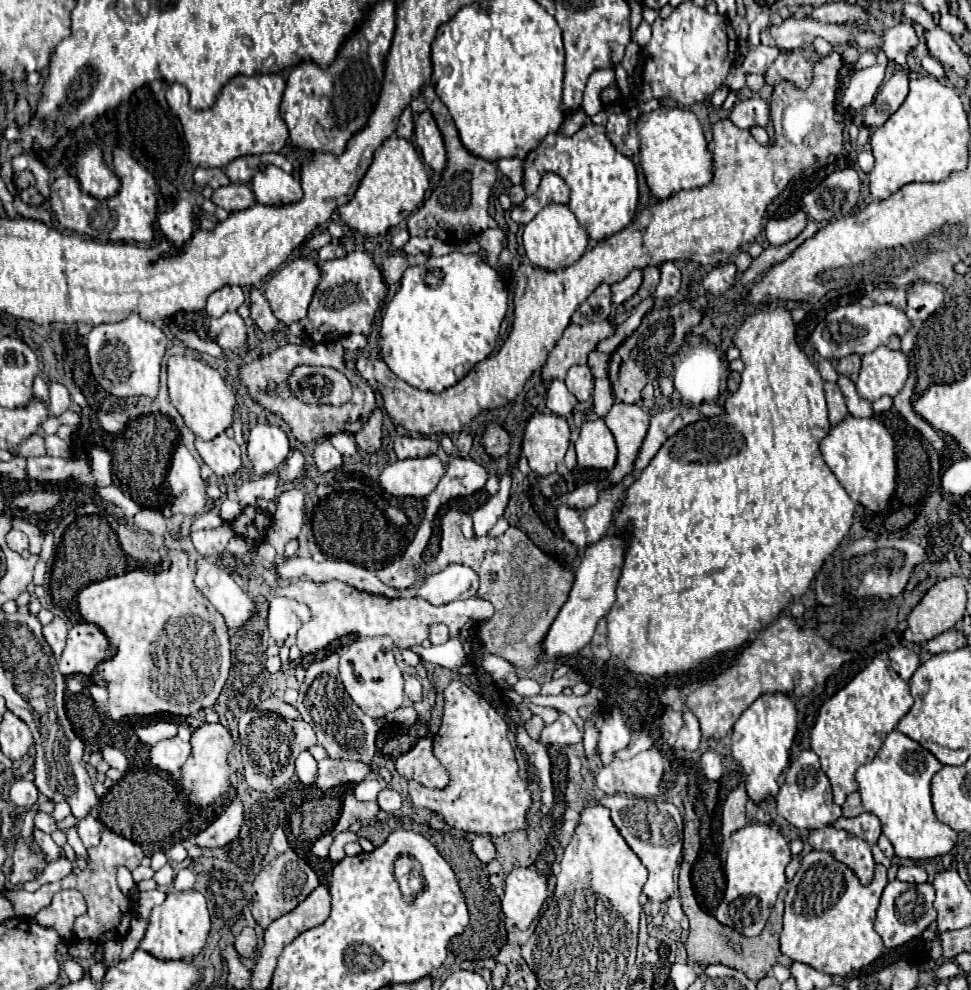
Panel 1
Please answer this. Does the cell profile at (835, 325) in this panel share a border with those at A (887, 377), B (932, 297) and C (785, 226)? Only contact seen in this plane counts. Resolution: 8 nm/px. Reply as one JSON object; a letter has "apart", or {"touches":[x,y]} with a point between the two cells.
{"A":{"touches":[873,350]},"B":{"touches":[908,318]},"C":"apart"}

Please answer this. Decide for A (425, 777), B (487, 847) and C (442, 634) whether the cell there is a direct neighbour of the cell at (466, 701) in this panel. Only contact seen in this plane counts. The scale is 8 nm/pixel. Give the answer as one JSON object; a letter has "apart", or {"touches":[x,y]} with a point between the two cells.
{"A":{"touches":[443,768]},"B":{"touches":[482,834]},"C":"apart"}

